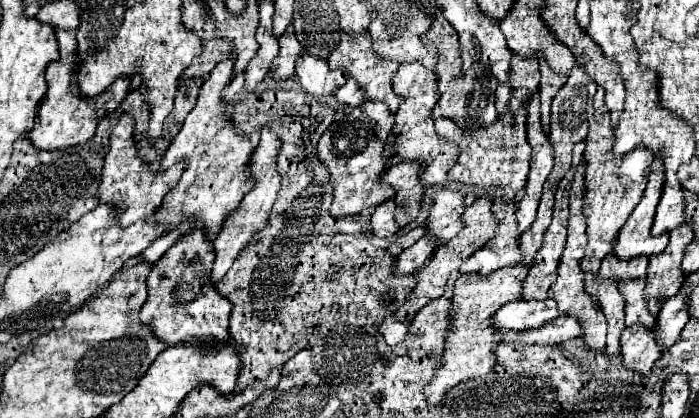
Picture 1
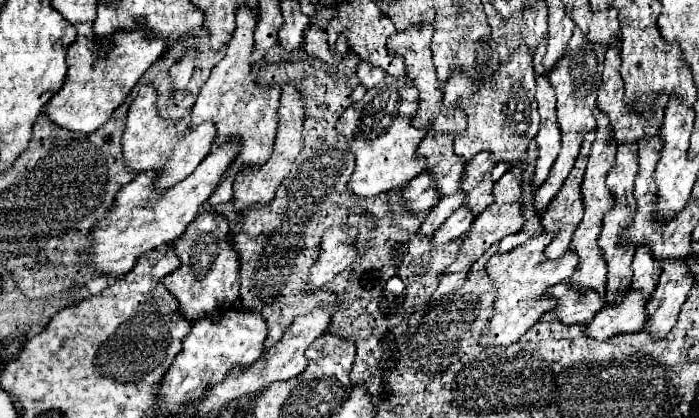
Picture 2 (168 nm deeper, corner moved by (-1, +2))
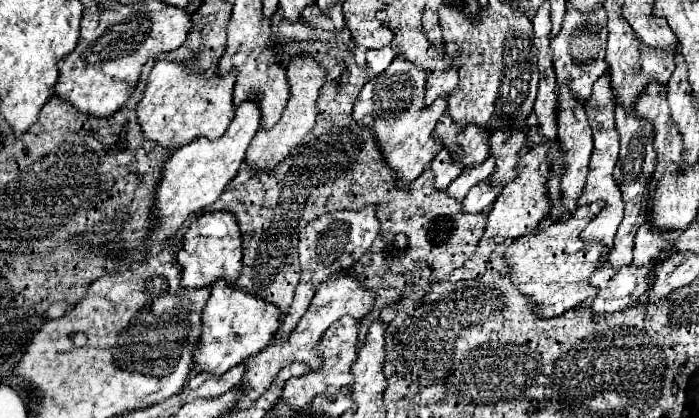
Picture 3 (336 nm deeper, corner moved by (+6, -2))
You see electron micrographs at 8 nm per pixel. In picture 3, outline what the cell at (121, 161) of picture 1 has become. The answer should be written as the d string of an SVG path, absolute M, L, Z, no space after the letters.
M192 58L186 62L158 60L148 76L146 92L138 104L138 120L142 124L144 136L148 140L158 140L158 144L168 150L176 150L200 136L220 136L230 126L236 112L232 102L234 82L234 70L226 76L218 76L216 66L210 66L208 70L196 70Z

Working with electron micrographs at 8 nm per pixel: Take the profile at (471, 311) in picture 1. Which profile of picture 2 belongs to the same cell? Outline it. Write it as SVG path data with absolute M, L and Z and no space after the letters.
M537 236L529 238L521 246L517 246L511 252L505 254L495 254L487 262L487 276L497 288L497 296L493 302L493 318L489 320L479 344L483 350L491 348L507 348L513 342L517 342L537 320L541 314L553 308L551 302L541 300L543 292L571 276L577 264L575 252L567 252L567 256L561 256L559 260L545 260L543 248L551 242L551 236Z

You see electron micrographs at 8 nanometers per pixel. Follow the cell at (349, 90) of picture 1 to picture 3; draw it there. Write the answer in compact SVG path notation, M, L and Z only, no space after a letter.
M390 44L384 46L384 48L380 48L380 50L368 50L368 68L372 70L374 76L378 76L380 72L384 72L390 66L390 62L394 60L394 56L396 54L390 48Z

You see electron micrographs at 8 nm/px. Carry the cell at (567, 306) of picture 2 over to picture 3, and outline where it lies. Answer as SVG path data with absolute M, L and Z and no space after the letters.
M656 258L648 266L620 266L612 268L610 262L604 262L590 278L590 284L598 286L598 296L590 304L594 314L618 312L628 306L634 306L652 286L652 276L662 258Z

